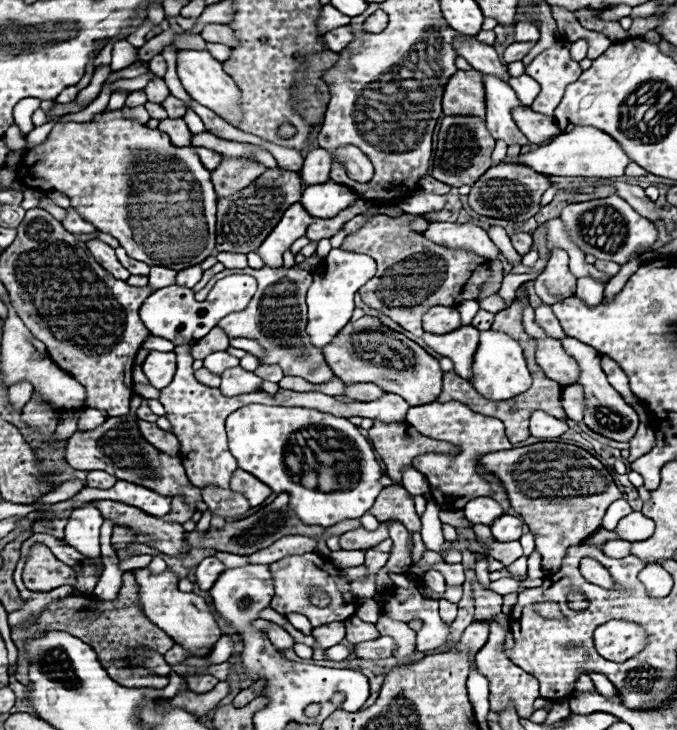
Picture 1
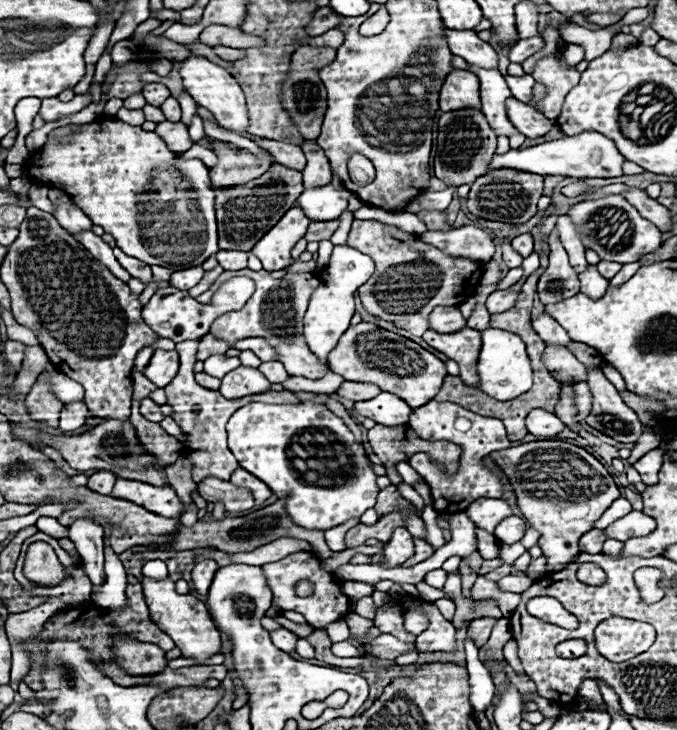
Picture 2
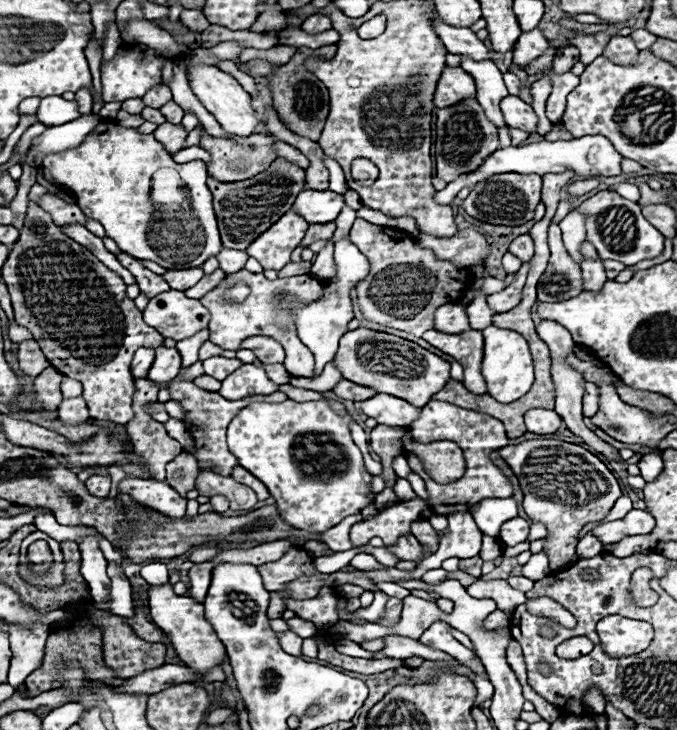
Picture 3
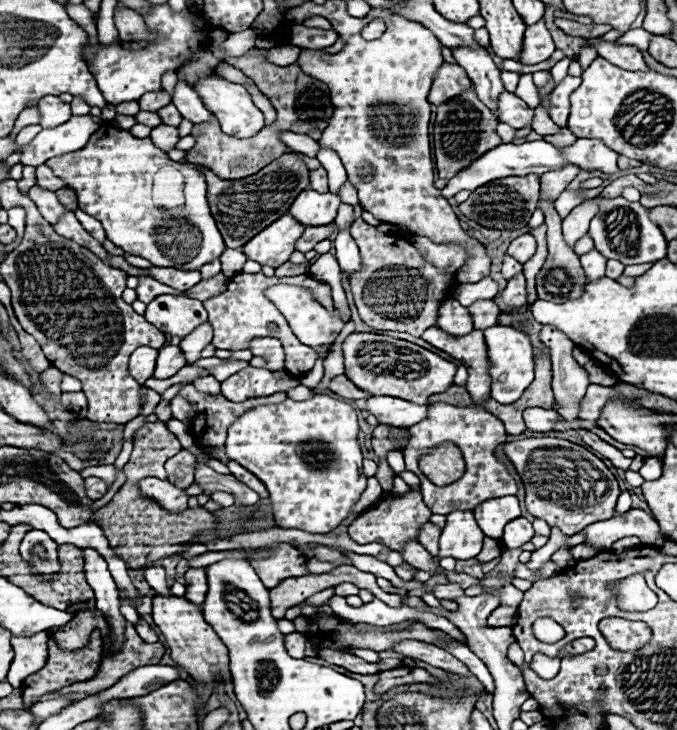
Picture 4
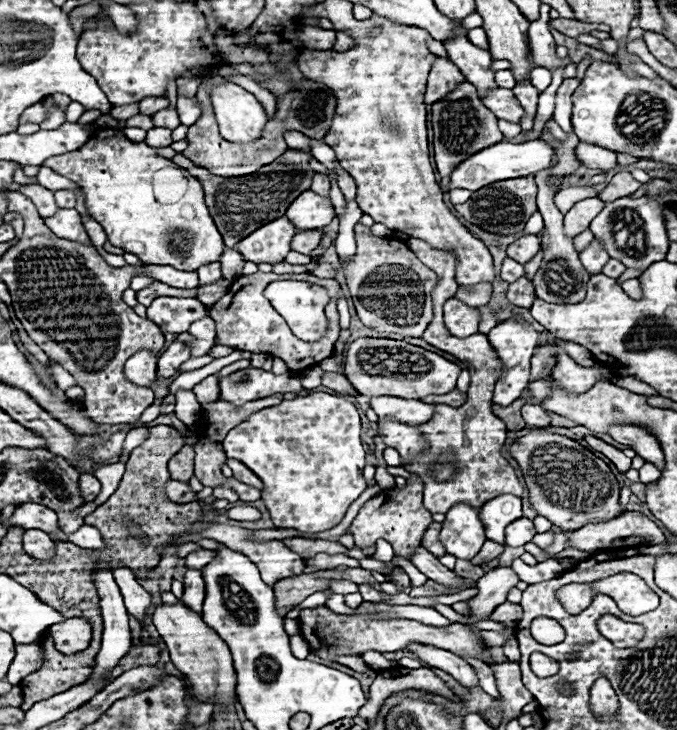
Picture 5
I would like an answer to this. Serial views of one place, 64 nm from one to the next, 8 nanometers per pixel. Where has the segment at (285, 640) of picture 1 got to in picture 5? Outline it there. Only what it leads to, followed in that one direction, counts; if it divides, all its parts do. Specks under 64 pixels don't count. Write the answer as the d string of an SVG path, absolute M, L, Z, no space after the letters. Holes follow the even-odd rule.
M300 634L290 636L290 646L292 646L292 654L294 654L296 658L306 658L306 656L310 654L310 648L308 648L306 640L304 640Z

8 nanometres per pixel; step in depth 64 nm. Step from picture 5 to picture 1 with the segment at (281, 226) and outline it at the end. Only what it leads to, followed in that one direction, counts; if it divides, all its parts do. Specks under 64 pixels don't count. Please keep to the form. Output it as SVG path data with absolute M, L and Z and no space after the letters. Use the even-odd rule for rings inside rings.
M292 204L278 226L268 234L268 238L260 244L256 254L264 260L264 266L268 268L278 268L284 262L280 262L282 252L286 252L294 240L306 236L306 228L314 222L314 218L302 208L302 204Z

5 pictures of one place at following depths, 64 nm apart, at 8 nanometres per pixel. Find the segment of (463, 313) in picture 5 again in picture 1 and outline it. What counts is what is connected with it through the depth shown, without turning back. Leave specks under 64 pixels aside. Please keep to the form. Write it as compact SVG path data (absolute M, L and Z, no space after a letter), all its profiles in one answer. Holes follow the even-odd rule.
M450 306L430 308L430 312L426 312L426 318L424 318L424 330L432 334L446 334L460 326L462 326L460 314L456 308L450 308Z

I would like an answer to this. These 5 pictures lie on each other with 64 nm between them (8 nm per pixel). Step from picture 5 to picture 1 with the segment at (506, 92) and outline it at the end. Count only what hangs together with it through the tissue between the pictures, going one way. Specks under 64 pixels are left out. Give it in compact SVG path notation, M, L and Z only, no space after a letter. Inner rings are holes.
M514 108L514 122L518 124L518 128L522 130L522 134L532 142L532 144L540 144L556 134L560 134L560 128L556 124L554 118L538 114L530 108Z

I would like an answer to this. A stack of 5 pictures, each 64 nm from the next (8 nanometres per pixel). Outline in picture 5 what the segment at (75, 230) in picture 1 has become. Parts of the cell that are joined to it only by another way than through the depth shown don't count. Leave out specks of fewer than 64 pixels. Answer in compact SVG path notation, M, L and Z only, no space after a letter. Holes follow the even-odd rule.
M14 184L12 190L24 194L26 198L30 198L34 202L34 206L38 208L38 212L40 212L42 218L52 216L56 212L56 208L58 208L56 202L54 202L54 192L52 190L46 190L44 186L38 186L38 184L28 184L28 186Z

